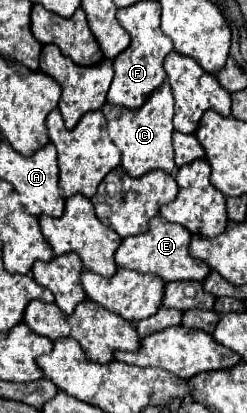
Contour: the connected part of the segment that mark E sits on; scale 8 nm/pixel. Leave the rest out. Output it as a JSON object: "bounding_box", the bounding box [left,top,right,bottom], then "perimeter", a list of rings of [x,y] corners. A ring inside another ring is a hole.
{"bounding_box":[115,215,209,281],"perimeter":[[[155,215],[149,223],[147,233],[125,237],[121,247],[115,253],[115,261],[121,269],[133,269],[139,273],[153,273],[165,281],[175,281],[175,277],[191,277],[189,281],[203,281],[209,275],[209,265],[201,259],[193,259],[189,255],[189,231],[183,225],[171,223],[161,215]]]}

